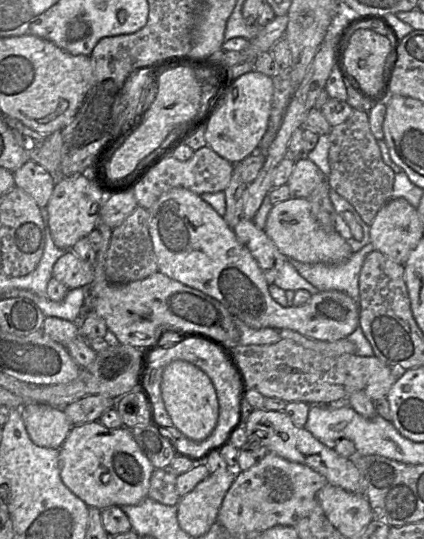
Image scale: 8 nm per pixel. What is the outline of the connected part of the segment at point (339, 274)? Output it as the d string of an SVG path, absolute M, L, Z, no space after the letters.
M369 242L358 252L353 252L348 260L337 265L288 260L297 272L318 291L342 291L353 300L358 301L360 271L366 256L374 250L373 245Z

